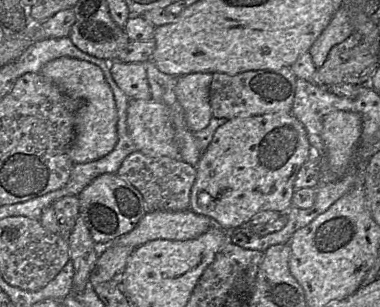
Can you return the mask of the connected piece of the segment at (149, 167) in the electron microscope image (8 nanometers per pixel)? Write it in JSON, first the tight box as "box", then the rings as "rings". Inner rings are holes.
{"box":[116,151,196,212],"rings":[[[139,151],[129,154],[116,175],[133,185],[142,195],[147,212],[183,211],[189,208],[190,191],[196,180],[196,169],[180,159],[150,157]]]}

